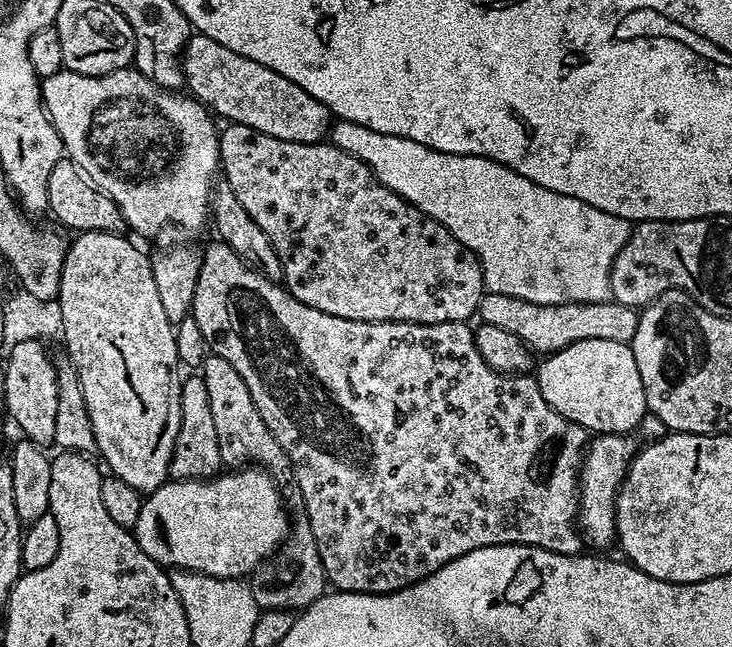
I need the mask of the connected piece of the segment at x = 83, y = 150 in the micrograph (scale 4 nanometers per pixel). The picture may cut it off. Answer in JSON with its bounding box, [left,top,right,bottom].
[42,66,220,236]

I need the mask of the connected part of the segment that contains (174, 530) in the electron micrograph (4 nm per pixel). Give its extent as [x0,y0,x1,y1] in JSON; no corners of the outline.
[134,470,290,580]

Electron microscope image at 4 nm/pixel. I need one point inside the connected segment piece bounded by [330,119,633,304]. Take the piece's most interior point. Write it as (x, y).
(534, 244)

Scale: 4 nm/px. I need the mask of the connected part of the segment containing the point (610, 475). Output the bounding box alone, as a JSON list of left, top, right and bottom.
[578,432,637,550]

